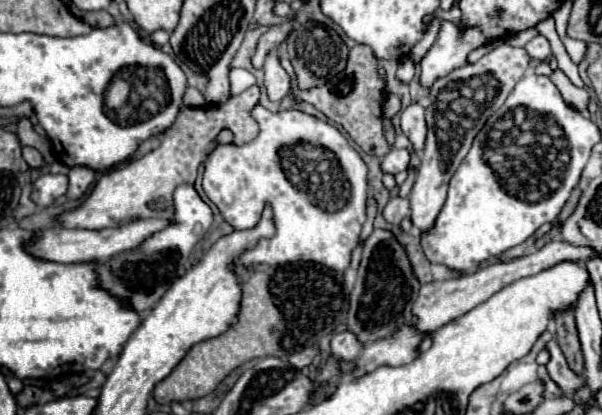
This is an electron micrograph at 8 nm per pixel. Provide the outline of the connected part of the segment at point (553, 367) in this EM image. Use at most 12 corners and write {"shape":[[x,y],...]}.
{"shape":[[550,341],[550,379],[574,395],[586,385],[582,375],[568,367],[556,341]]}

